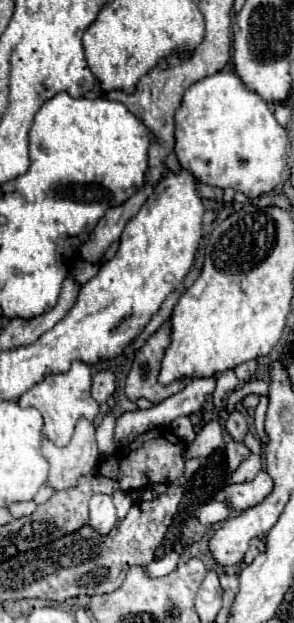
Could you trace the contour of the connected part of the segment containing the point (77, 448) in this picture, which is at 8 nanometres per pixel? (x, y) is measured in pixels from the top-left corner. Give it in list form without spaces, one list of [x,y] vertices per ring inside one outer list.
[[[79,419],[69,445],[57,447],[49,439],[43,439],[41,451],[51,465],[49,485],[57,491],[75,487],[77,479],[87,475],[99,463],[95,423],[89,419]]]

